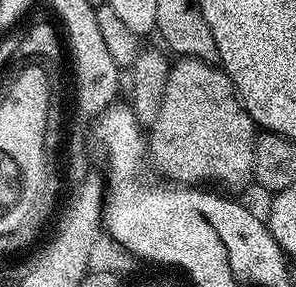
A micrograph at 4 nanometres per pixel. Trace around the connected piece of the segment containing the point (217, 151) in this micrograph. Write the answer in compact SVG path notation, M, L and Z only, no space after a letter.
M179 58L172 65L169 72L169 80L165 84L165 96L161 100L161 112L157 120L149 127L149 158L154 169L164 179L176 184L211 184L216 182L219 186L228 186L231 190L239 190L246 182L250 183L253 178L253 148L255 147L255 136L257 127L249 112L243 109L243 103L239 101L239 95L235 93L235 85L229 80L229 76L218 65L202 62L196 58Z

